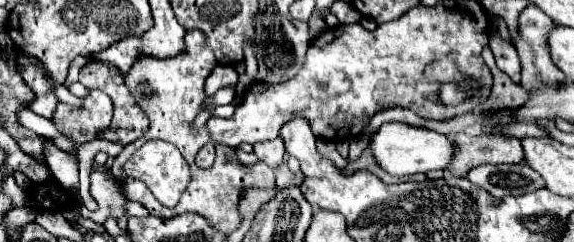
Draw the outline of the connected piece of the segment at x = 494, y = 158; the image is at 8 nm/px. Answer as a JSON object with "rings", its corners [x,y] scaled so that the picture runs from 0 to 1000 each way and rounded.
{"rings":[[[810,545],[786,554],[793,636],[779,711],[796,736],[810,736],[814,711],[838,678],[901,678],[911,669],[911,612],[897,562],[838,554],[817,562]]]}

